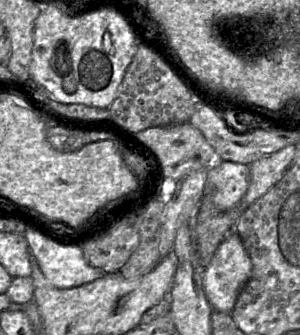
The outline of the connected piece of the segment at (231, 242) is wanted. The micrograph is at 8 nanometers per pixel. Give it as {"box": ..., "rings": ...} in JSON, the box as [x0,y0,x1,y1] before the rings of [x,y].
{"box":[203,230,252,313],"rings":[[[232,230],[203,272],[204,292],[213,310],[231,313],[251,270],[252,263],[240,236]]]}

